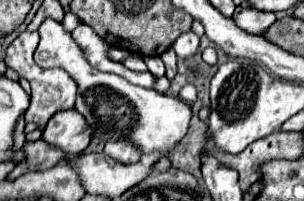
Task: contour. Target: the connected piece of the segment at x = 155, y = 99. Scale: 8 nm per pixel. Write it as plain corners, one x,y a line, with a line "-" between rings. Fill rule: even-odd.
51,19
43,21
43,25
39,27
39,35
41,35
41,41
35,51
35,63
39,67
65,69
75,79
75,83
79,85
75,109
87,119
87,123
93,129
93,135
103,141
111,141
111,139
135,141
135,145
139,145
143,153
159,151
161,159
155,163
153,173
167,171
171,167
169,151
187,133
187,127
191,121
189,105
181,99
161,95
155,89
131,85
123,77
117,77
113,73
103,73
91,67
83,49
73,41
71,33
65,31
63,25
59,25
57,21
51,21

